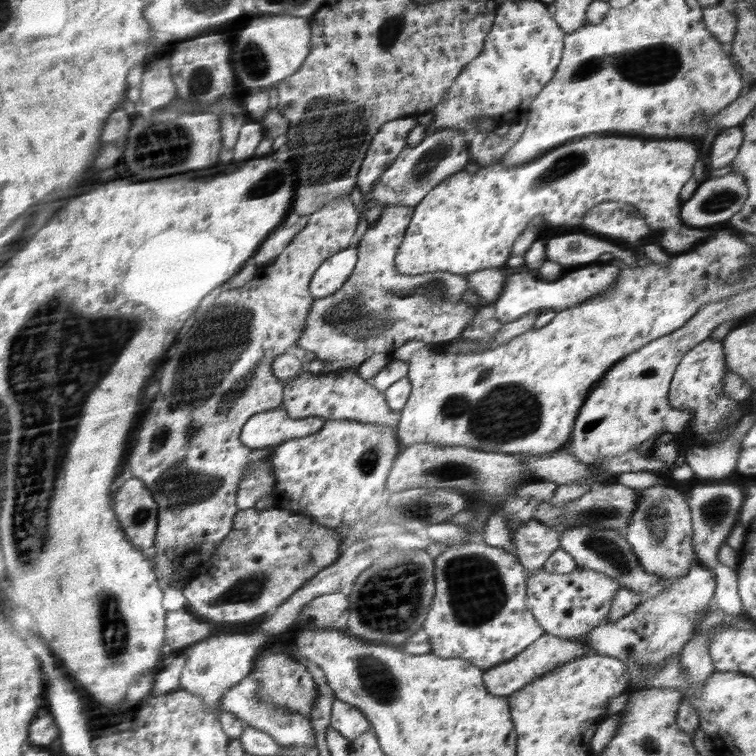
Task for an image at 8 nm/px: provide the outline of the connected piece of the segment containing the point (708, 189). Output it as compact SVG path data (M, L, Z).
M730 171L720 177L706 177L681 207L682 224L704 227L729 221L742 210L746 198L748 185L744 173Z

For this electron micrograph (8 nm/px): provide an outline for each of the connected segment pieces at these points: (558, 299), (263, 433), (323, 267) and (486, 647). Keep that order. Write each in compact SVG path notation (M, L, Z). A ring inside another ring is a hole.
M590 266L576 270L568 276L561 276L556 282L544 282L544 280L534 280L528 274L514 274L510 276L509 283L502 291L500 298L496 299L490 306L494 307L494 317L503 323L513 323L514 320L521 319L529 312L536 310L554 310L560 312L570 307L576 307L580 303L586 303L586 300L594 298L594 295L600 295L604 291L614 287L618 280L621 270L618 266Z
M282 405L250 416L242 426L238 439L251 450L260 449L312 434L320 430L324 422L324 419L316 416L305 419L290 418Z
M346 248L332 258L324 260L314 272L312 280L308 284L308 291L314 299L324 298L340 290L344 282L350 278L356 266L356 248Z
M468 540L445 547L435 558L436 598L429 609L423 629L428 634L430 654L445 658L462 658L484 671L506 663L532 646L545 634L540 622L528 609L525 567L504 548Z

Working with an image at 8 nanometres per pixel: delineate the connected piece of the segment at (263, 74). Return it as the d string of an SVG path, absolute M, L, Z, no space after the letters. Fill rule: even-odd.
M282 14L263 15L258 16L252 22L244 22L242 30L238 30L238 37L233 48L232 65L234 72L237 73L238 82L246 86L248 92L263 89L272 90L276 84L300 70L302 63L305 62L312 50L312 20L309 17Z

